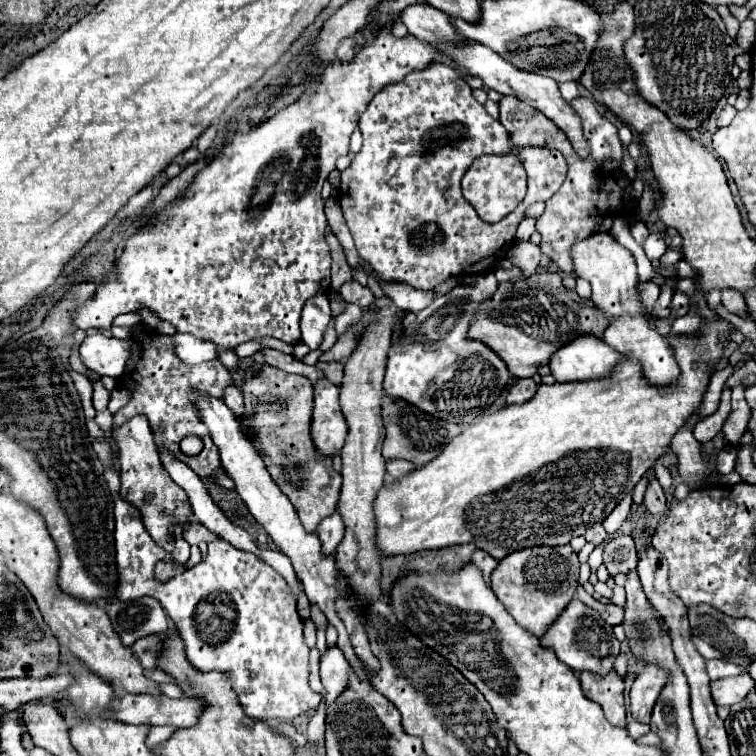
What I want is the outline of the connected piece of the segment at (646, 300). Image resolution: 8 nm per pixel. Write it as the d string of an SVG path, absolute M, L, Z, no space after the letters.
M640 283L640 299L644 303L644 311L652 313L652 307L654 307L654 301L658 299L660 295L660 287L656 283Z

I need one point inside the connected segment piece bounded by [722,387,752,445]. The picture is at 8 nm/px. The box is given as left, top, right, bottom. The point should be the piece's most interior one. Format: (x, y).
(740, 415)

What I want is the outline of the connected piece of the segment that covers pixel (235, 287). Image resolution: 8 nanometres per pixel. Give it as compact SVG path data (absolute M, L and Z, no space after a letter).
M390 29L380 31L380 35L372 35L364 43L364 47L358 51L358 55L352 63L332 63L332 67L326 67L324 69L324 79L320 81L320 91L316 91L316 95L312 95L312 99L300 99L300 101L280 109L272 119L264 121L260 127L256 127L248 133L236 135L232 139L232 143L226 145L224 151L216 159L212 159L208 163L208 167L202 169L194 177L192 185L172 205L168 205L164 211L160 211L158 217L148 219L142 229L138 229L136 233L132 233L126 239L124 253L120 257L118 267L114 269L114 275L110 275L108 281L96 289L96 295L94 295L92 303L88 303L88 305L80 307L80 311L76 311L76 319L74 319L76 327L78 329L92 329L92 327L110 329L112 319L116 315L128 313L128 311L138 311L140 307L148 307L162 321L174 325L178 333L188 333L188 335L194 335L198 339L206 339L206 341L212 341L216 345L222 345L226 349L234 349L236 345L240 345L244 341L250 341L254 337L260 337L260 335L270 335L270 337L282 339L284 343L296 345L300 341L300 313L302 313L304 303L314 295L322 295L322 291L330 291L330 247L324 241L324 231L328 227L328 223L326 223L326 215L324 215L324 201L322 201L322 195L320 195L322 183L326 181L328 173L336 167L336 159L348 153L350 135L358 127L360 113L364 113L372 95L380 87L400 81L408 71L426 67L428 63L432 63L436 53L438 53L436 47L432 47L428 43L422 43L418 39L406 39L406 37L396 39L396 37L392 37Z

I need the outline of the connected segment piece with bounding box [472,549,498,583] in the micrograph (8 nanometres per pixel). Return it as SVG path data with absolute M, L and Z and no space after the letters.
M476 551L474 555L472 555L472 563L482 571L482 575L484 575L484 581L486 583L490 583L490 573L494 571L494 567L498 565L498 561L496 559L492 559L488 553L484 553L484 551Z

